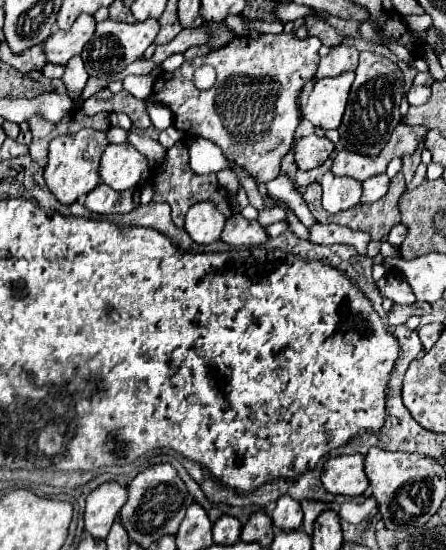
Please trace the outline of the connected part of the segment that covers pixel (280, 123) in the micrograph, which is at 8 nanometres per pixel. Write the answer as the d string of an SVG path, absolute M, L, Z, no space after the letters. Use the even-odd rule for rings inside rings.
M294 32L290 34L264 34L264 38L252 40L252 38L234 38L224 48L210 52L208 56L194 58L192 62L184 62L174 72L160 72L154 82L152 96L146 98L146 102L162 104L172 110L174 114L174 126L190 136L200 136L210 142L214 142L228 160L242 166L256 182L270 182L280 174L280 162L286 156L286 152L292 148L296 126L300 124L300 112L298 112L298 96L306 82L312 80L316 66L318 66L318 48L322 44L318 38L306 38L298 40L294 38ZM210 64L216 68L216 84L210 90L198 90L192 82L194 70Z

